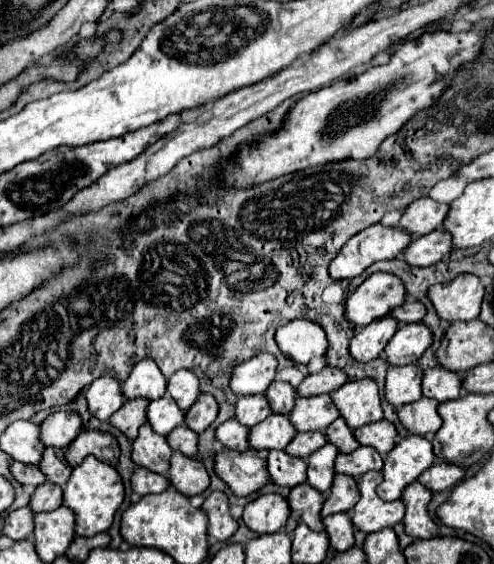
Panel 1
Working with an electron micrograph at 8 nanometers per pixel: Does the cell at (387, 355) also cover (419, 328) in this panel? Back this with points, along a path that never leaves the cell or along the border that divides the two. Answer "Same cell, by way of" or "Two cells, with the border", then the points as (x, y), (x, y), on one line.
Same cell, by way of (401, 336)

